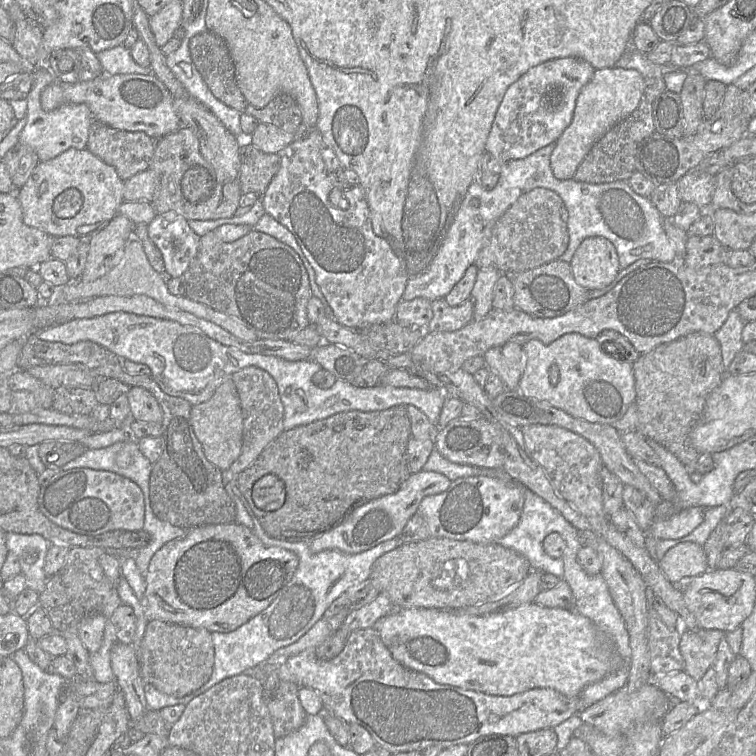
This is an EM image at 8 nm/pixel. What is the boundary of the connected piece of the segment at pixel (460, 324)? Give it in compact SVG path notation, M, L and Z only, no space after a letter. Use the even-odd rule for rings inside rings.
M444 298L431 301L433 317L426 327L427 332L453 332L462 329L474 318L471 299L457 306L449 306Z

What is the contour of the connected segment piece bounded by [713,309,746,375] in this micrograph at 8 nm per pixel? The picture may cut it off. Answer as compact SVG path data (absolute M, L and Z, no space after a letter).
M733 309L729 312L724 324L713 333L721 346L724 375L735 355L743 348L742 330L745 323L738 311Z

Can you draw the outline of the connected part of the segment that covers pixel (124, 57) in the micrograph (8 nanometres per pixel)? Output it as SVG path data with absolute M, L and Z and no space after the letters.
M123 45L96 54L104 73L114 76L121 74L151 74L149 67L139 66L132 58L130 50Z

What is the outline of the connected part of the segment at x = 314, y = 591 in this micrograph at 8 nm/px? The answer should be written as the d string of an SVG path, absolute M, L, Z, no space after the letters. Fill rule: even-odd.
M251 515L251 517L253 521L251 530L264 545L282 547L298 556L299 564L291 581L269 606L245 624L231 632L211 633L215 660L211 678L202 687L184 697L173 697L160 692L152 685L145 684L144 692L150 710L159 712L165 707L176 704L183 704L186 707L194 697L204 693L222 680L250 672L253 668L265 663L276 650L288 646L302 637L323 616L335 599L349 588L370 577L372 566L379 557L401 544L400 537L395 537L356 554L346 554L337 550L314 553L309 548L308 541L284 541L267 538L258 525L255 515Z

